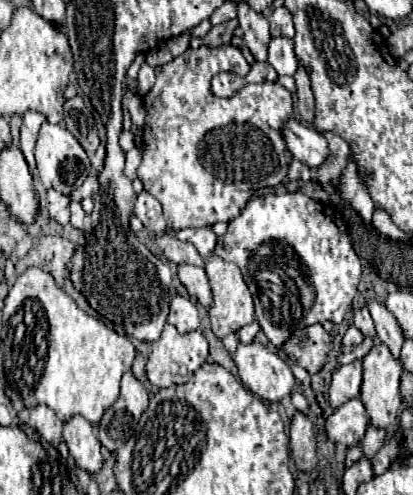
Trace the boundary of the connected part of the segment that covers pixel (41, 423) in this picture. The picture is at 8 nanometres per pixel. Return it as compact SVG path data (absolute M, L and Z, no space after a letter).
M37 406L33 410L25 408L19 412L19 420L27 426L31 426L45 442L49 442L51 446L59 446L63 436L61 436L61 430L63 430L63 422L57 420L57 416L53 414L53 410L49 410L47 406Z

